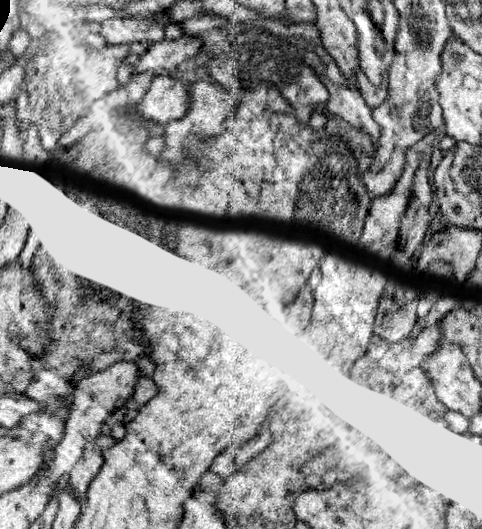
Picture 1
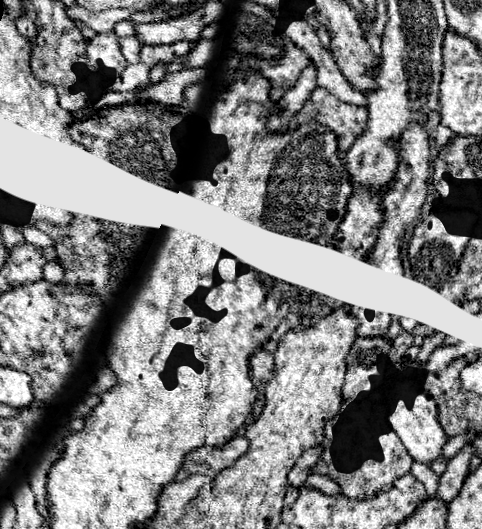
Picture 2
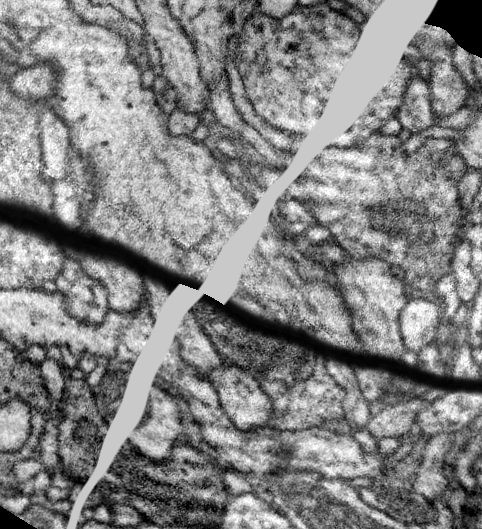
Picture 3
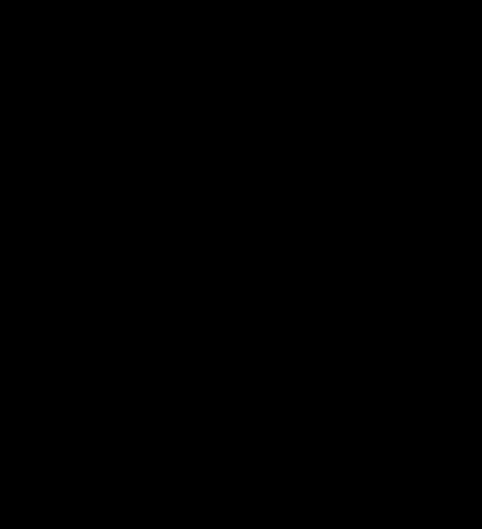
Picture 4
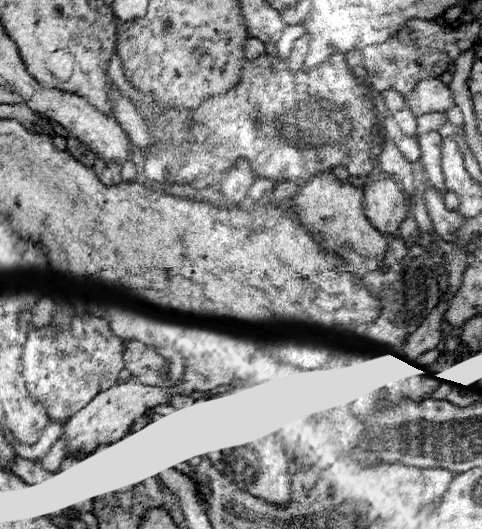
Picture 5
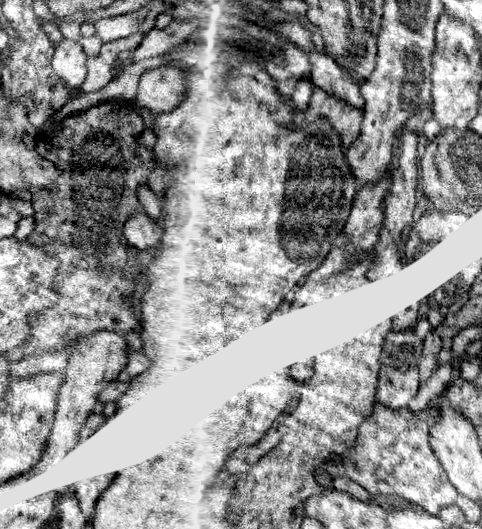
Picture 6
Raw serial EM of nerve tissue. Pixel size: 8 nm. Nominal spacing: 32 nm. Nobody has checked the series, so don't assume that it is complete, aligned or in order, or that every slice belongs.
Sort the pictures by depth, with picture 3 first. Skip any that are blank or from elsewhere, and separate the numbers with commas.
3, 5, 2, 6, 1

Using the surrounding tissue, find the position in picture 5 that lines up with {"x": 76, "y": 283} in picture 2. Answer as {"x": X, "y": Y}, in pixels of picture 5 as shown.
{"x": 239, "y": 67}

